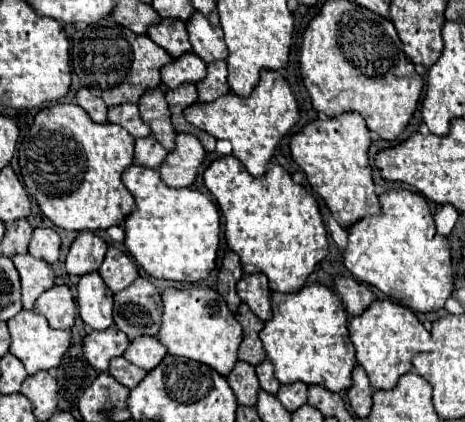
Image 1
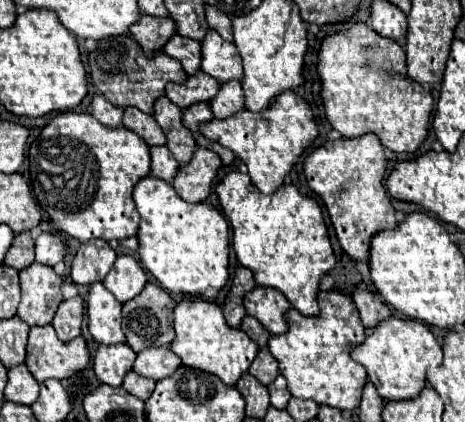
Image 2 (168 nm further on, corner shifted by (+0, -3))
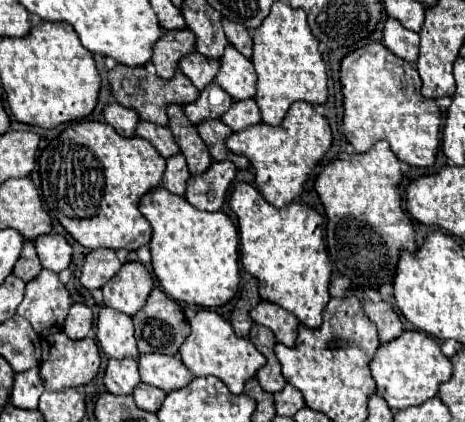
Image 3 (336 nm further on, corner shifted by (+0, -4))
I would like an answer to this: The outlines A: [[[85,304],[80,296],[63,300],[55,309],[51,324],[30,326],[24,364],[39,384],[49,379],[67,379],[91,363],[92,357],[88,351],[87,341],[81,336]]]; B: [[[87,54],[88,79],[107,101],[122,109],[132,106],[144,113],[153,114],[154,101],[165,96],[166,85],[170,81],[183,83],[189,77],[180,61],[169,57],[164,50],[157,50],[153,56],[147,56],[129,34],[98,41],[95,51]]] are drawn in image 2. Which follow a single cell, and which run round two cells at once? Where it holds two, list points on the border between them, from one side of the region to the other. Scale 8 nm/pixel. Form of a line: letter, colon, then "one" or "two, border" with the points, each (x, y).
A: two, border (51, 323), (54, 332), (61, 340), (67, 341), (75, 336), (80, 336)
B: one

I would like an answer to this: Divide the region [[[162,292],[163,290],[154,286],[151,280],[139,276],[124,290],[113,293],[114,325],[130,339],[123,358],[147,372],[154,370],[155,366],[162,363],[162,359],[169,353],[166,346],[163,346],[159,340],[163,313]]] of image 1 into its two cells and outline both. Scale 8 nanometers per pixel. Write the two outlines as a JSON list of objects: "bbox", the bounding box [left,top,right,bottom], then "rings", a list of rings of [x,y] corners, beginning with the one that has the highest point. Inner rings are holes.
[{"bbox":[113,276,163,341],"rings":[[[139,276],[130,286],[113,293],[113,320],[130,341],[142,336],[159,337],[163,290]]]},{"bbox":[123,336,168,372],"rings":[[[142,336],[130,341],[123,358],[139,368],[151,372],[168,355],[168,349],[161,344],[159,337]]]}]

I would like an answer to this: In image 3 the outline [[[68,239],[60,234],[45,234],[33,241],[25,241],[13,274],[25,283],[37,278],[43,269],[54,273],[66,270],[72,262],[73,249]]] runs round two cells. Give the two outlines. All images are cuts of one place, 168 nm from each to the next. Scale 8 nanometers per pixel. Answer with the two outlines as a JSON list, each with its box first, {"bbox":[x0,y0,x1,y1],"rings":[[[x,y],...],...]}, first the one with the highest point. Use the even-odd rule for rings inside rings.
[{"bbox":[33,234,73,273],"rings":[[[45,234],[34,239],[33,244],[43,269],[59,273],[70,266],[73,249],[65,236]]]},{"bbox":[13,241,43,283],"rings":[[[25,241],[21,256],[14,266],[13,274],[28,283],[37,278],[42,270],[43,266],[38,259],[33,241]]]}]

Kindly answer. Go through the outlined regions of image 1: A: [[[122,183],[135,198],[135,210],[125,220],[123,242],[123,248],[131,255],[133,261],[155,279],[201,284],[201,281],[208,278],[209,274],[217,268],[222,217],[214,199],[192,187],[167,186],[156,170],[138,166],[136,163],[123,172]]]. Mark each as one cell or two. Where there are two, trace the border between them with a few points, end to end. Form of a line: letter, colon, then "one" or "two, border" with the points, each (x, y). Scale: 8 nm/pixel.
A: one

